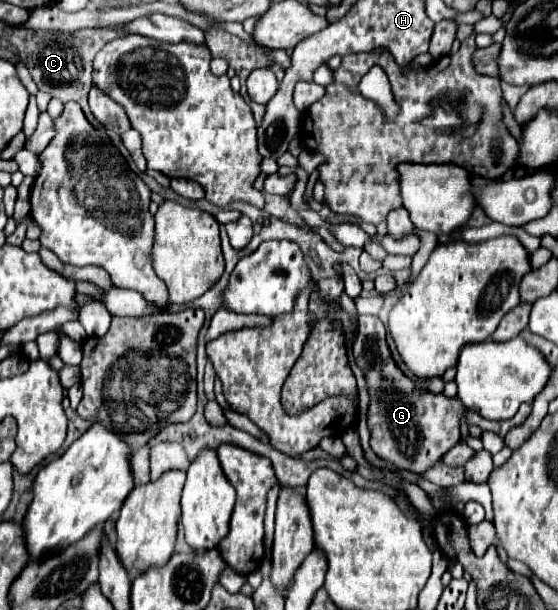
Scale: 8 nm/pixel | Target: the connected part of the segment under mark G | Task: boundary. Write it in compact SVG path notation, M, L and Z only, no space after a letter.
M360 315L358 325L360 331L352 347L352 357L366 377L370 393L370 407L368 407L368 429L372 433L370 447L380 459L386 459L400 469L422 475L460 441L462 415L466 415L468 425L480 425L482 431L492 431L500 437L504 437L512 427L522 425L524 419L530 415L530 405L524 403L512 419L488 421L464 409L464 405L458 399L448 399L444 395L432 395L432 393L414 393L414 381L404 377L390 357L386 345L386 327L382 325L382 321L376 315Z

